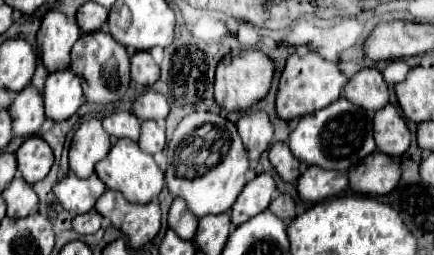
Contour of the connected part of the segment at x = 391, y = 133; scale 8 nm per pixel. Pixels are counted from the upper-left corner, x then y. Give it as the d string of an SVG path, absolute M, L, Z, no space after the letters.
M393 105L379 109L373 117L373 123L375 123L375 143L379 151L399 157L409 149L411 131L401 113Z

